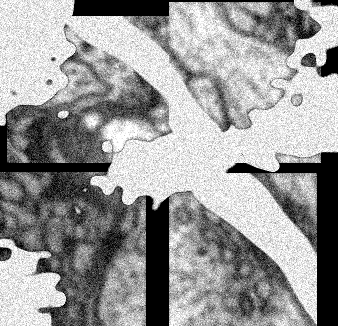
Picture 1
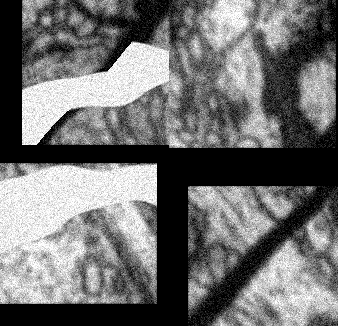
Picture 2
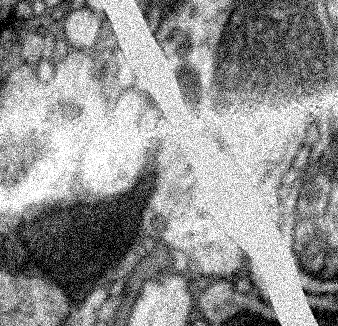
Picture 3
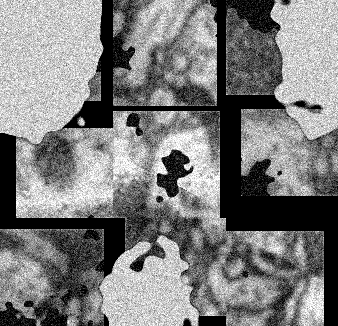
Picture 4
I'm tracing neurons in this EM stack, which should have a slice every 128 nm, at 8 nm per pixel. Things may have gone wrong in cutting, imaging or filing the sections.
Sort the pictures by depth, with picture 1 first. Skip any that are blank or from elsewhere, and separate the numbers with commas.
1, 2, 4, 3

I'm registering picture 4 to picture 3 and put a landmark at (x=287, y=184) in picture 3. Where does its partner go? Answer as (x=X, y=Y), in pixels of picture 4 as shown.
(x=311, y=185)

